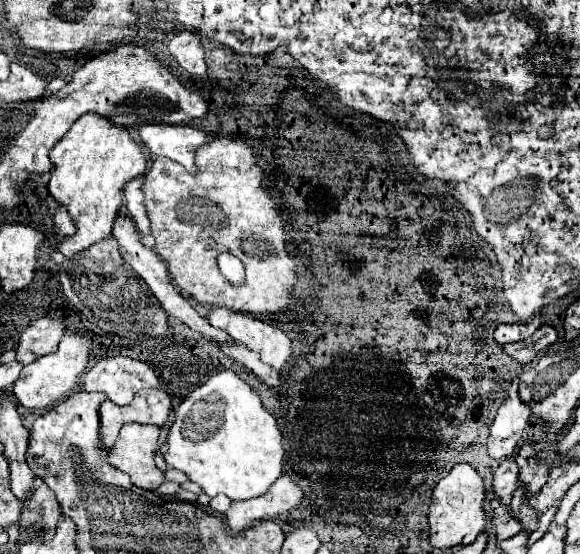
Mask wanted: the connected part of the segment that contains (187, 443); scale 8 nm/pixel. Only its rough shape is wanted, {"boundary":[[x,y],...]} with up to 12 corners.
{"boundary":[[235,372],[177,408],[165,462],[207,496],[263,496],[283,434]]}

